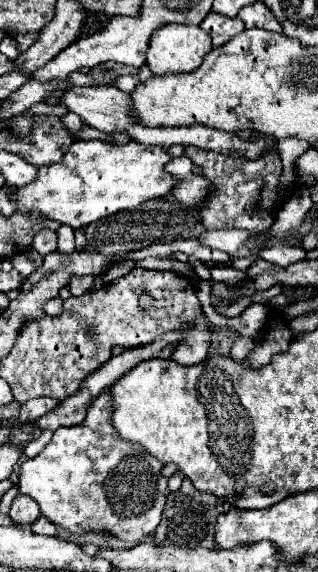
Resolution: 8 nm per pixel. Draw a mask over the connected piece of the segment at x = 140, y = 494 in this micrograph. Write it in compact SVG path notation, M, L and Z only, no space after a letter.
M101 392L91 402L83 424L55 430L51 444L47 444L47 448L35 458L23 462L17 488L21 494L35 498L43 516L47 516L53 524L67 528L75 536L85 530L111 530L111 534L119 540L139 542L143 536L155 532L169 496L167 478L161 474L163 466L165 464L153 458L143 446L131 444L115 432L111 424L111 396L109 392Z

